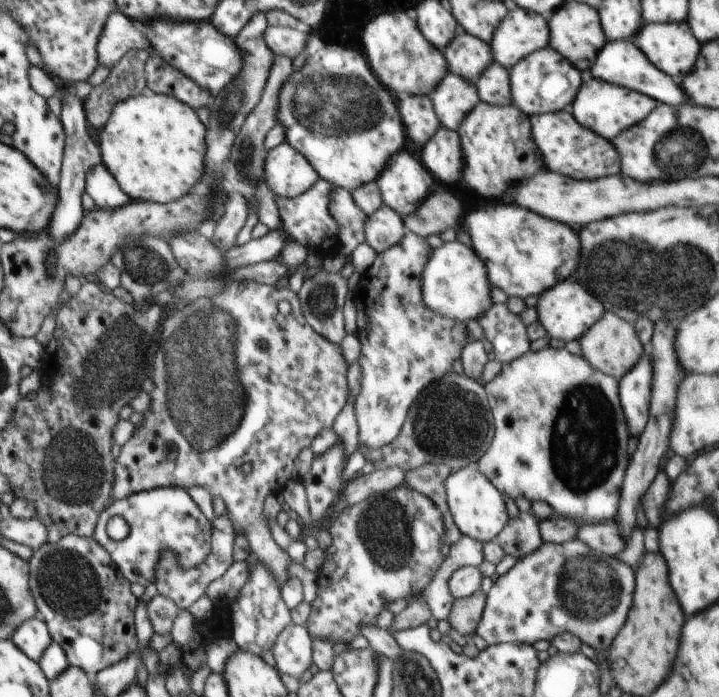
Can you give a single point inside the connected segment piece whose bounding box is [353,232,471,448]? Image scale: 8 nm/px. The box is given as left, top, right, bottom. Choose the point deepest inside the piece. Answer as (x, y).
(405, 346)

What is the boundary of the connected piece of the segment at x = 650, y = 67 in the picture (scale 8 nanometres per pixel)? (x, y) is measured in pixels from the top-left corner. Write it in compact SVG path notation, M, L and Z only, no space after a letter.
M632 40L608 41L608 44L600 50L600 54L589 72L598 80L604 80L604 82L610 82L610 84L616 84L616 86L626 87L650 96L658 104L666 103L672 106L692 104L692 100L684 94L682 86L676 83L674 78L670 78L668 74L658 70Z

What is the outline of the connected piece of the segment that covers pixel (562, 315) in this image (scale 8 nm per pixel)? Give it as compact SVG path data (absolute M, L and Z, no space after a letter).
M570 278L543 292L536 305L536 312L538 312L540 324L544 326L549 338L570 341L584 336L604 316L606 310L600 300L590 296L582 284L578 284Z

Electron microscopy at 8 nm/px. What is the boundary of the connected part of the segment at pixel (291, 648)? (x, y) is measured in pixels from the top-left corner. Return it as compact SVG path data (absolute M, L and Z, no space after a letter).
M292 622L286 626L270 650L276 660L277 671L299 680L305 678L308 668L314 664L312 641L306 625Z

